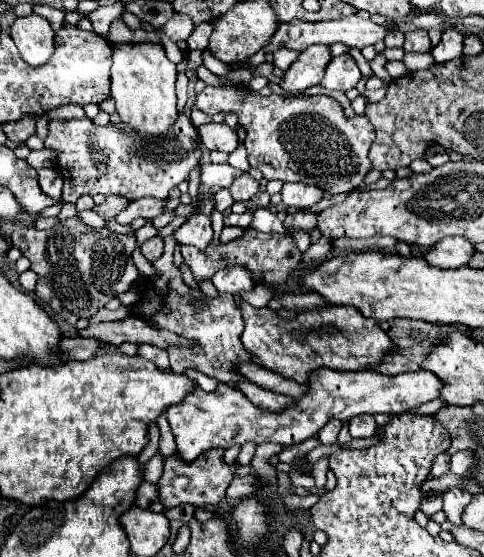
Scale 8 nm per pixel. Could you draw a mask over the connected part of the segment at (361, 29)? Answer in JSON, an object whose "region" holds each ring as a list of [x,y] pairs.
{"region":[[[349,16],[349,18],[339,18],[339,20],[325,20],[325,22],[305,22],[305,20],[293,20],[291,24],[281,24],[279,30],[275,32],[275,36],[271,38],[267,52],[273,52],[281,46],[285,48],[293,48],[297,52],[303,52],[305,48],[309,48],[311,44],[333,44],[333,42],[341,42],[345,46],[353,46],[353,48],[365,48],[369,44],[375,44],[379,40],[383,40],[385,36],[385,28],[379,24],[373,24],[371,20],[363,20],[359,16]]]}

